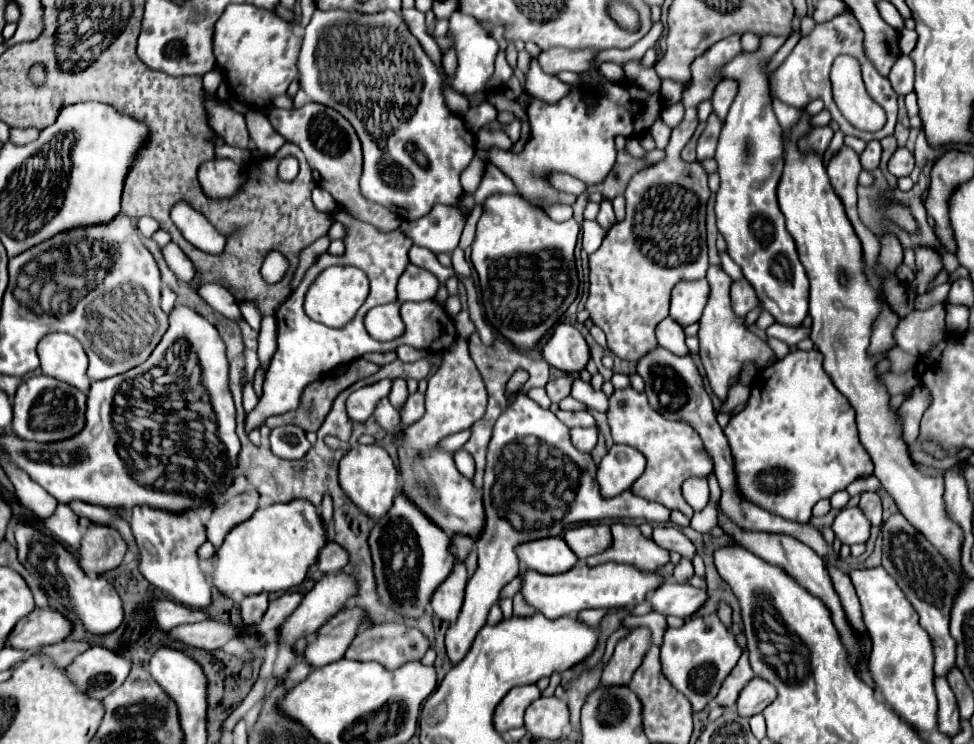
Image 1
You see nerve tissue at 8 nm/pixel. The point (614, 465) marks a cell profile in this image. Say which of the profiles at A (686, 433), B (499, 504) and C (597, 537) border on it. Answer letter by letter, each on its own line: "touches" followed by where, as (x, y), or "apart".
A: touches (641, 453)
B: touches (601, 492)
C: apart

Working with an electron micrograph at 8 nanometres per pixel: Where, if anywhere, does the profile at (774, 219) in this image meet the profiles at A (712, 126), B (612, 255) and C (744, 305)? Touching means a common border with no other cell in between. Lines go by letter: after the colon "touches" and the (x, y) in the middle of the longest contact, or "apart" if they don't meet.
A: touches (718, 139)
B: touches (725, 62)
C: touches (753, 289)

